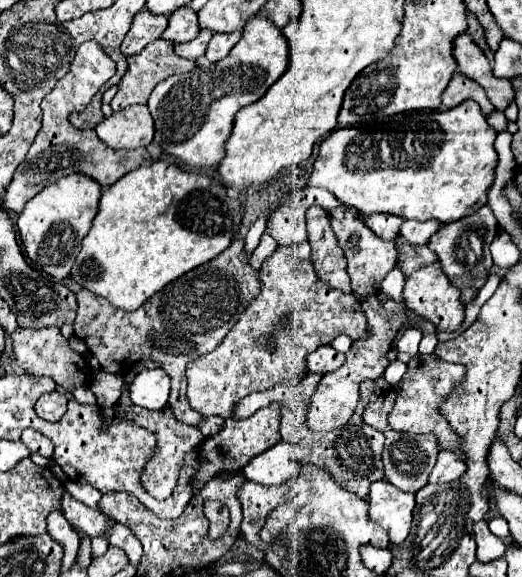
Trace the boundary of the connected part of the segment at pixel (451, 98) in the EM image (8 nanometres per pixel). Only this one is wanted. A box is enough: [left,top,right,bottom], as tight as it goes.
[442,74,496,116]

